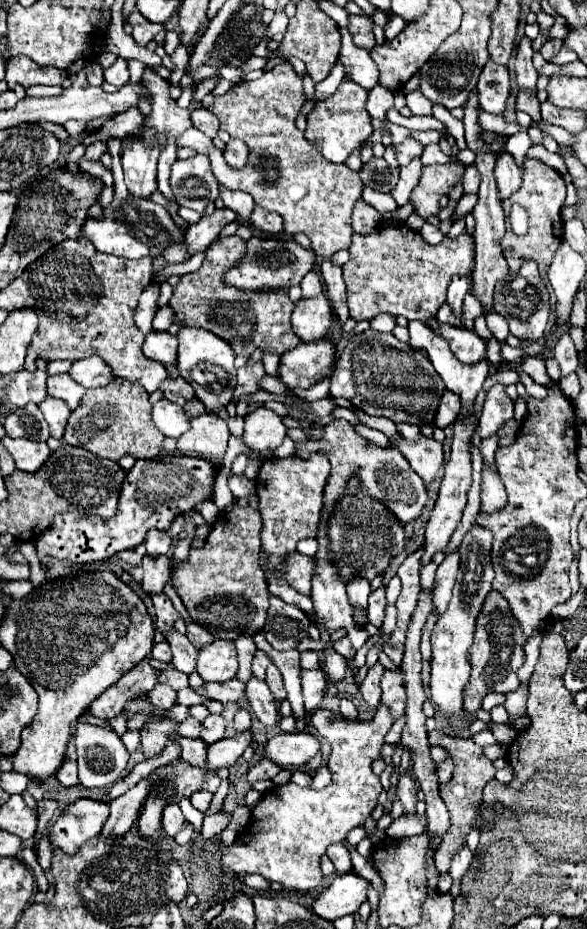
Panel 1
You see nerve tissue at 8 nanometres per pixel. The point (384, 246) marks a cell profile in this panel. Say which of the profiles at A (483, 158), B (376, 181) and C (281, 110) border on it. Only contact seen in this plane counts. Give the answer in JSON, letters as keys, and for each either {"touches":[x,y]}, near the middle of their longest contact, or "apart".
{"A":{"touches":[474,257]},"B":"apart","C":{"touches":[351,241]}}

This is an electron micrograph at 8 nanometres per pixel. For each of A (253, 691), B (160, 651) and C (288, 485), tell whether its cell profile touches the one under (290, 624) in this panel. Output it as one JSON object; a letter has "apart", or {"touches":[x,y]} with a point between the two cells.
{"A":"apart","B":"apart","C":{"touches":[292,605]}}

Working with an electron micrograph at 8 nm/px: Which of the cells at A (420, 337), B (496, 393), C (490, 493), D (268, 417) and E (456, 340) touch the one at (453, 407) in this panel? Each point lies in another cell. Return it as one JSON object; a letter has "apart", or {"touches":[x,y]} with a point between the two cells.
{"A":{"touches":[459,400]},"B":"apart","C":"apart","D":"apart","E":"apart"}

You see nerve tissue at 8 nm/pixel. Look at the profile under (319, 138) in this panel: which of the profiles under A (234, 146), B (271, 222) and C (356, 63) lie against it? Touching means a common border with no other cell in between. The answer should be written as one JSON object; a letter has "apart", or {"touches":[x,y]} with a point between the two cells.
{"A":"apart","B":"apart","C":{"touches":[356,83]}}

